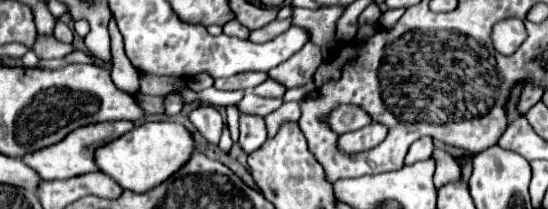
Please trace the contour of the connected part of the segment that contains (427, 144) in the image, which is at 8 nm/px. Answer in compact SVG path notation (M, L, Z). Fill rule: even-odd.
M420 137L418 141L414 141L414 143L410 145L410 151L408 151L408 155L406 155L406 165L412 165L412 163L424 161L424 159L430 159L432 149L434 149L432 137Z

